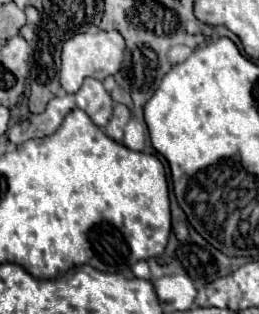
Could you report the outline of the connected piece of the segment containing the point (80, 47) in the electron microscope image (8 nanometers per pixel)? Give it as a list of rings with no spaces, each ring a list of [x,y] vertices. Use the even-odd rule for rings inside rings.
[[[99,31],[95,35],[81,33],[65,41],[61,51],[61,87],[67,93],[77,93],[83,79],[93,77],[103,81],[109,75],[115,75],[121,69],[121,59],[125,51],[125,39],[117,31]]]

